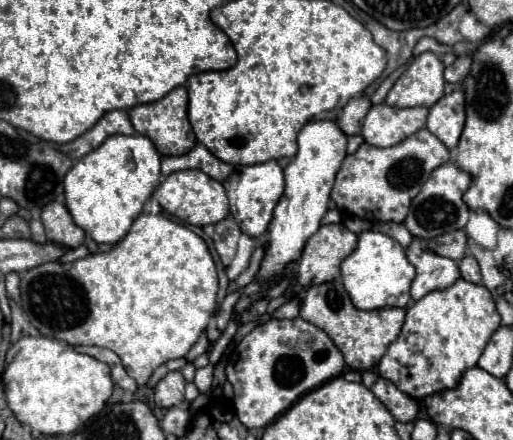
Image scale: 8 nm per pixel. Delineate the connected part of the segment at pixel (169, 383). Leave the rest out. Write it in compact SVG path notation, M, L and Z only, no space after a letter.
M169 371L155 385L155 405L157 407L175 407L181 405L185 397L185 379L181 371Z

